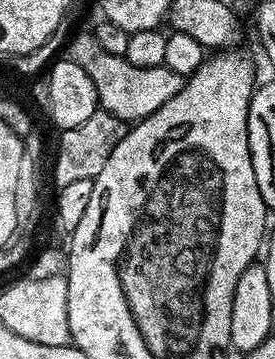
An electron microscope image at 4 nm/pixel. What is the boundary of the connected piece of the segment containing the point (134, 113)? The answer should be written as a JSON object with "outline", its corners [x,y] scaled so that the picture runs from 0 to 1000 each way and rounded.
{"outline":[[[335,86],[269,89],[244,117],[247,142],[247,167],[287,175],[287,187],[331,209],[364,301],[458,343],[516,337],[535,320],[578,309],[607,276],[651,265],[665,234],[665,220],[600,178],[578,187],[491,187],[491,175],[462,175],[455,156],[422,159],[404,153],[404,142],[375,142],[375,128]]]}

